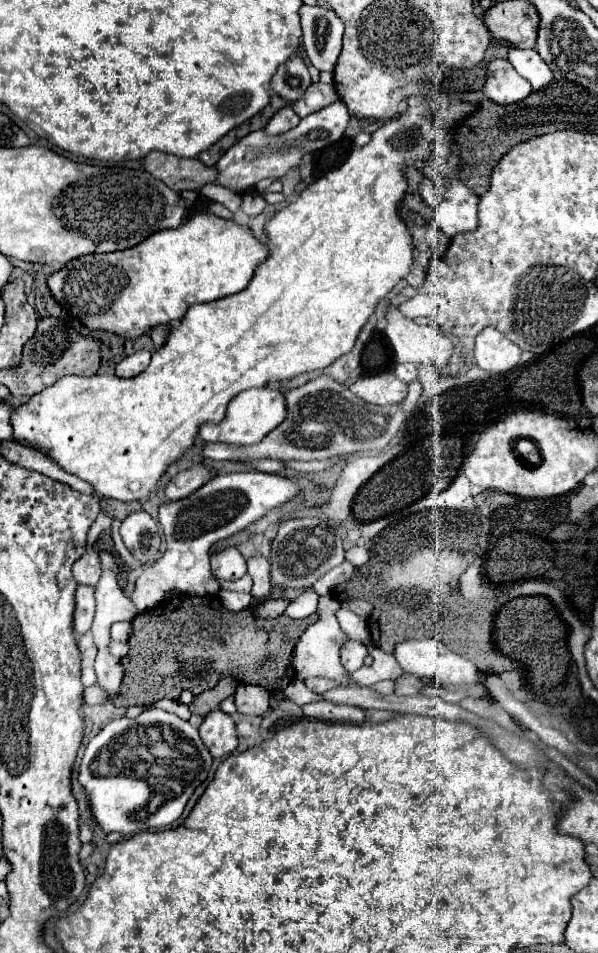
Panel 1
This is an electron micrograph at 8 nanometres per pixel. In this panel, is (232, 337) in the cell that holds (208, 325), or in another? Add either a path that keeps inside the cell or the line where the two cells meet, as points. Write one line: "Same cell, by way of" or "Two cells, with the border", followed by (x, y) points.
Same cell, by way of (220, 330)

